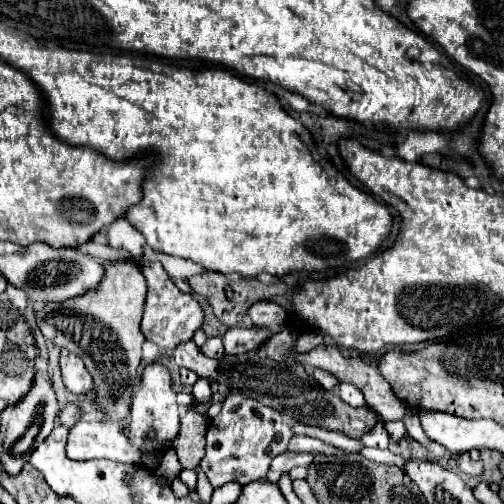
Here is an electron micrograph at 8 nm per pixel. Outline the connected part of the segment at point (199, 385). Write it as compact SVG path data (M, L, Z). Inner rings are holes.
M198 378L198 382L196 382L194 388L192 388L192 396L194 396L196 400L202 400L202 402L204 402L204 398L210 398L210 394L212 394L212 390L210 390L210 380Z

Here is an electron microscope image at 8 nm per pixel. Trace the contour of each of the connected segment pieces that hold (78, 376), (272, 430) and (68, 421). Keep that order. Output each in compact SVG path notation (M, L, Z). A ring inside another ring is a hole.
M62 350L60 352L60 370L62 370L64 384L72 394L86 394L92 390L92 376L88 374L86 366L82 364L82 360L76 354Z
M230 392L222 406L222 412L208 422L206 454L200 460L200 468L206 472L214 488L236 480L240 484L266 480L272 458L288 450L288 442L294 436L292 426L294 420L286 414L264 406L254 398Z
M68 404L60 414L60 424L64 424L66 428L72 428L74 422L78 422L78 420L80 420L80 410L74 404Z

